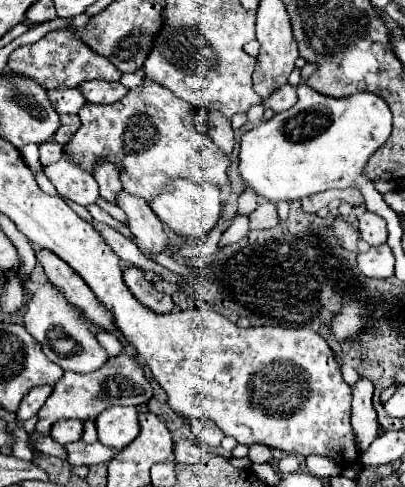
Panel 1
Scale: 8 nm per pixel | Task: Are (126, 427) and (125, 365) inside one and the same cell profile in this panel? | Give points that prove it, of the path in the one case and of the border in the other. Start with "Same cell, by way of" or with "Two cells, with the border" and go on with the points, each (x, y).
Two cells, with the border (95, 419), (97, 419), (97, 416), (99, 416), (99, 414), (101, 414), (103, 410), (106, 410), (107, 408), (116, 405), (134, 406), (140, 409)

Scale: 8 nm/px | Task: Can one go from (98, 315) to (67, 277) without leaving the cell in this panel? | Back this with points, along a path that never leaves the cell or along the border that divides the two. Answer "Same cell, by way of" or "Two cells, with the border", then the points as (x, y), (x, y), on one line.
Same cell, by way of (82, 297)

